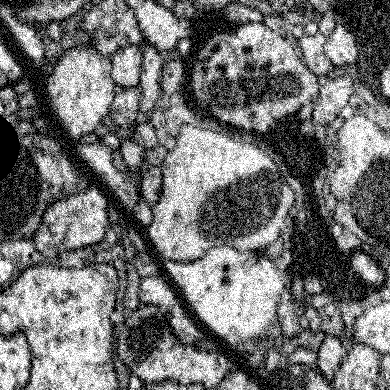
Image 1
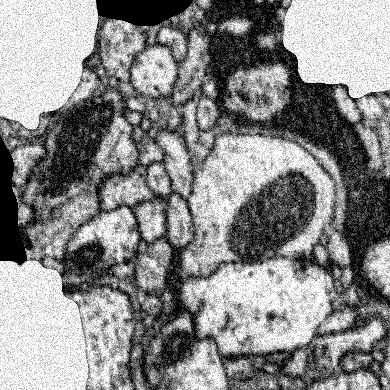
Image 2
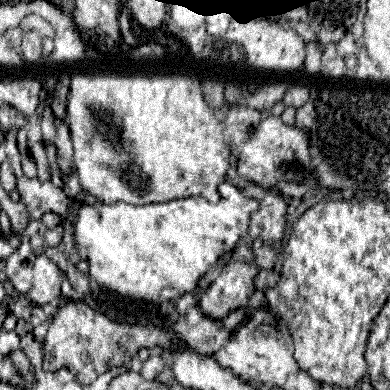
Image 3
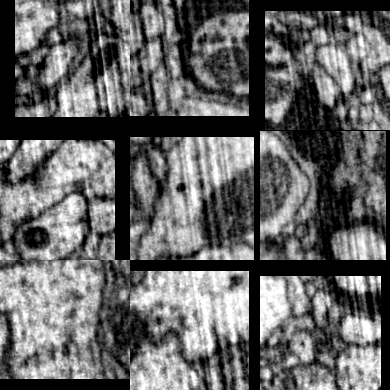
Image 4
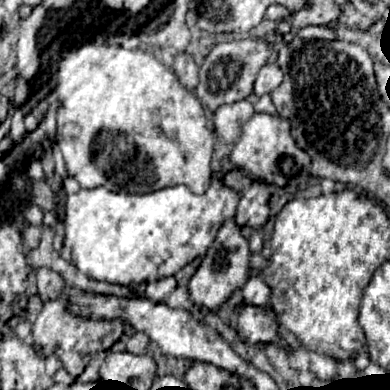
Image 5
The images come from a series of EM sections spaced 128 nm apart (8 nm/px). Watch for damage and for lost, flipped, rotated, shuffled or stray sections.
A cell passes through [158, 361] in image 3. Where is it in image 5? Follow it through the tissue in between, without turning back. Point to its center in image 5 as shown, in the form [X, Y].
[137, 344]

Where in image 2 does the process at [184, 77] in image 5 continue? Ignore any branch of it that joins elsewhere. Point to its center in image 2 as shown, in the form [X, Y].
[210, 110]

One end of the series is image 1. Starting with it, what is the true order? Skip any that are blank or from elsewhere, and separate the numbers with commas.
1, 4, 2, 5, 3

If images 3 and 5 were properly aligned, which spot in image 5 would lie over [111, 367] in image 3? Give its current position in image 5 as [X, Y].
[103, 341]

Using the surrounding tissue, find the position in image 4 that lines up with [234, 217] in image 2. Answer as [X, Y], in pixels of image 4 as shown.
[205, 198]

